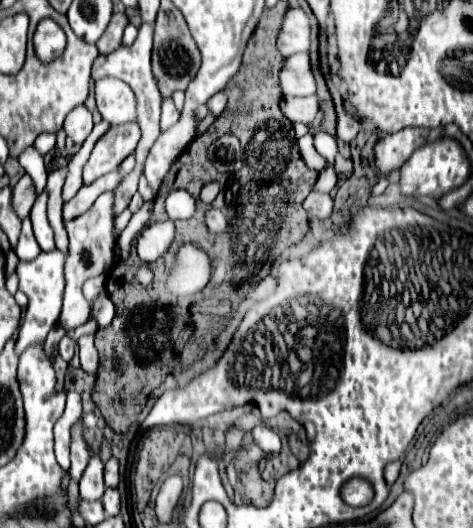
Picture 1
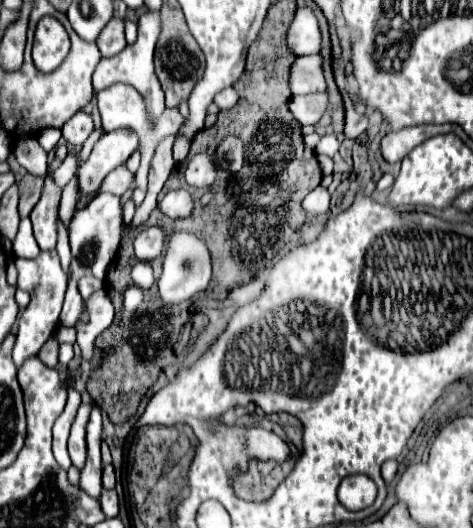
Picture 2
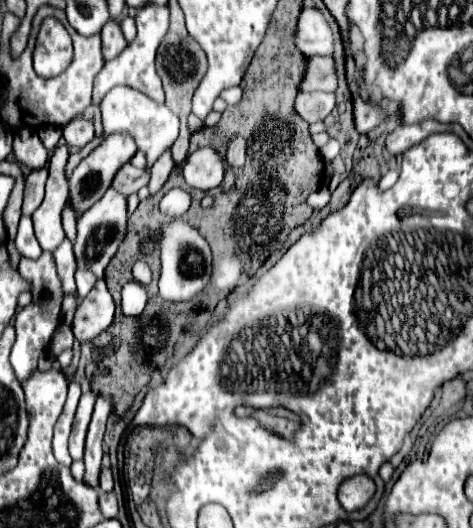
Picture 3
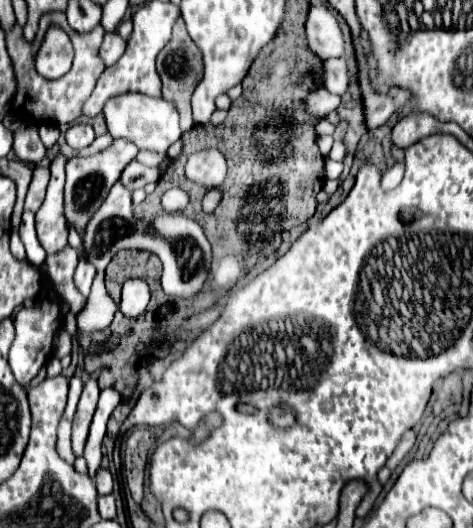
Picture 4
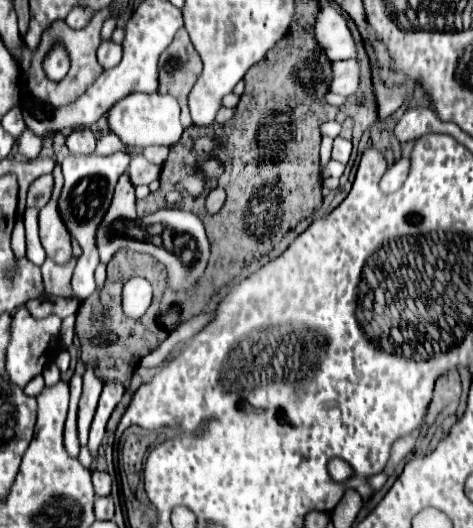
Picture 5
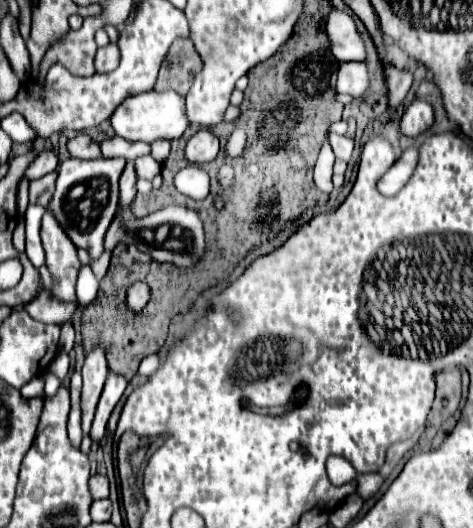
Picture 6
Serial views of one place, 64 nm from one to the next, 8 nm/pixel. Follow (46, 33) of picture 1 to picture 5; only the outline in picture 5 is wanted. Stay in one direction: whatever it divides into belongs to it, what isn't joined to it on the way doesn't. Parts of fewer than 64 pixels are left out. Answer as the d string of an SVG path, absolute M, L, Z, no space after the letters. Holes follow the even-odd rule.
M54 42L52 50L48 52L48 56L42 62L46 76L50 80L62 80L69 70L66 65L70 65L70 60L65 47L60 42Z

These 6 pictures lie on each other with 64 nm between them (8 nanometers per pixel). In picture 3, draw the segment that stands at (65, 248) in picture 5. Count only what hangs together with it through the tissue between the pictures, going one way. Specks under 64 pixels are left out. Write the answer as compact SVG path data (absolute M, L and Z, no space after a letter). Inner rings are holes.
M62 144L54 150L48 164L50 174L46 182L46 196L42 204L36 208L36 212L32 214L36 238L42 250L50 250L50 252L54 252L66 236L62 230L62 220L60 220L62 208L68 200L68 182L64 178L66 160L68 160L68 146Z

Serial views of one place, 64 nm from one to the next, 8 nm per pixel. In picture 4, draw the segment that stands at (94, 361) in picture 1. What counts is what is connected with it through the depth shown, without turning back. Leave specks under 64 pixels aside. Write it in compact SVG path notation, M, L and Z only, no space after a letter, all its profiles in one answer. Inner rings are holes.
M98 272L94 278L91 292L86 298L84 308L76 314L78 332L90 334L90 332L108 328L116 310L118 310L118 306L110 298L106 289L105 272Z

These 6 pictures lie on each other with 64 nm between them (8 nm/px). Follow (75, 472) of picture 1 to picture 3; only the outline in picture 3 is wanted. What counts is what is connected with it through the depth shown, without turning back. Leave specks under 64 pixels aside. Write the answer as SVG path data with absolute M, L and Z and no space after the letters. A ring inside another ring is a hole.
M92 390L84 392L80 398L76 418L72 424L72 434L70 434L70 456L72 456L72 460L82 460L82 456L84 456L84 440L86 440L86 430L90 424L94 402L96 402L96 396Z

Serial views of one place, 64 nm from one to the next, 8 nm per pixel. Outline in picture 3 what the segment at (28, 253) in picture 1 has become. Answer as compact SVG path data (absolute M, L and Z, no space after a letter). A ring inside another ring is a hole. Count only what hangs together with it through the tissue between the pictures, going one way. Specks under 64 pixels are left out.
M30 216L20 218L20 226L18 226L18 234L16 234L14 242L16 242L20 256L24 256L24 258L36 260L42 254L42 248L34 236L34 230L32 230L32 218Z

